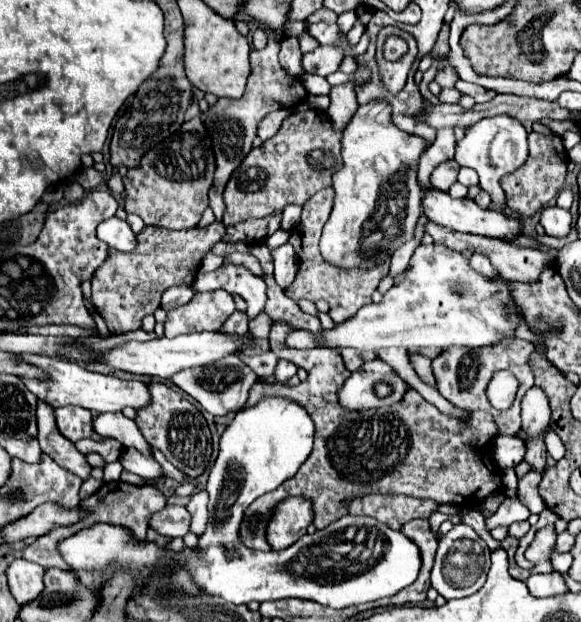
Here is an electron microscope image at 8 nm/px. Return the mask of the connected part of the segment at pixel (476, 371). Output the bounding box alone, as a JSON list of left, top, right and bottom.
[433,339,535,435]

